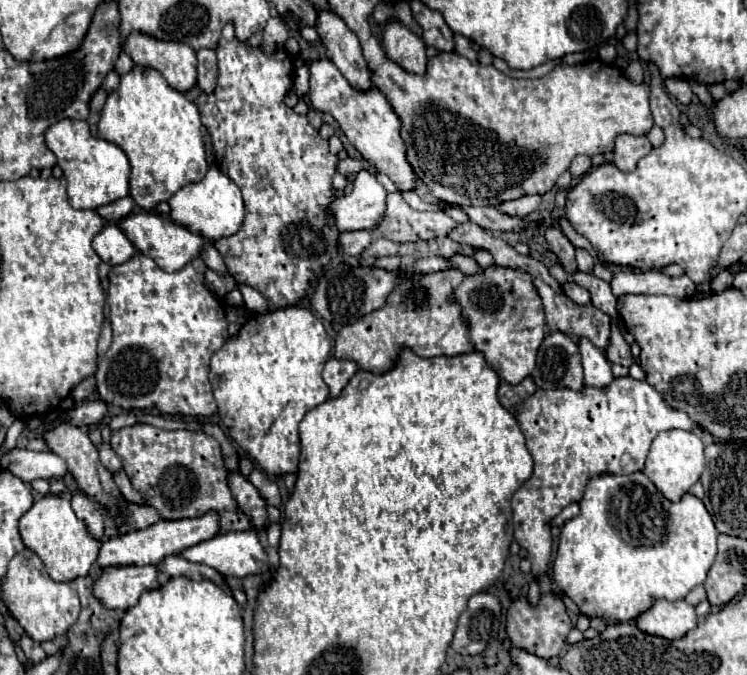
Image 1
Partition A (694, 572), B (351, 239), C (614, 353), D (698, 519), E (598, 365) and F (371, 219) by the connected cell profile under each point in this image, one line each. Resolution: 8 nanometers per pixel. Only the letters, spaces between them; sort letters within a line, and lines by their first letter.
A D
B
C
E
F

